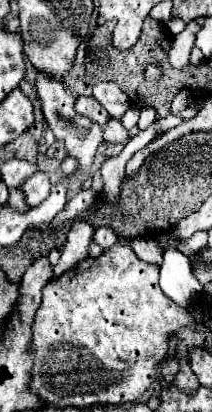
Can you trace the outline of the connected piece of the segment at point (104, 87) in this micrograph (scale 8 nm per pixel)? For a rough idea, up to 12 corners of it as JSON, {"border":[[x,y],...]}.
{"border":[[116,83],[94,85],[92,95],[116,119],[130,107]]}

